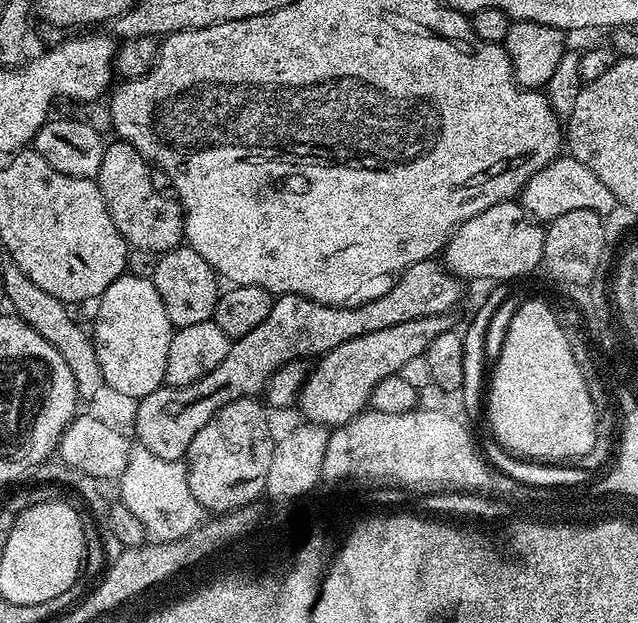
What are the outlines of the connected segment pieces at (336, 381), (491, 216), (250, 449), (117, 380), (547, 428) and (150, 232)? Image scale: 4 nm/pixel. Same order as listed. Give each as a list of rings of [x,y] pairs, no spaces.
[[[445,314],[398,322],[398,326],[386,326],[386,330],[358,334],[358,338],[350,338],[350,342],[342,342],[342,346],[324,353],[311,365],[296,403],[307,423],[334,429],[359,416],[369,407],[372,388],[384,378],[403,373],[411,360],[419,361],[438,334],[453,331],[452,318]]]
[[[515,199],[503,200],[460,224],[442,249],[442,263],[464,282],[515,282],[524,269],[532,269],[532,264],[539,263],[544,252],[544,230],[545,225],[534,219],[523,204]]]
[[[250,396],[238,398],[222,406],[222,410],[218,410],[218,414],[214,414],[198,434],[194,434],[186,457],[188,485],[190,494],[194,494],[205,513],[230,512],[257,503],[265,495],[276,440],[268,429],[264,412],[265,405],[259,399]]]
[[[127,274],[119,276],[117,280],[110,282],[110,286],[106,286],[106,290],[98,297],[96,306],[96,325],[93,328],[91,326],[90,335],[105,385],[113,387],[121,394],[128,394],[136,401],[165,387],[166,358],[170,354],[174,329],[170,318],[166,318],[166,306],[162,306],[162,298],[152,281]]]
[[[539,298],[534,304],[524,300],[513,314],[501,354],[494,360],[496,369],[493,372],[491,369],[490,384],[492,382],[496,388],[489,387],[486,392],[488,420],[492,423],[490,432],[508,452],[518,457],[531,458],[536,462],[576,462],[595,444],[594,404],[582,374],[578,373],[569,355],[565,329],[543,299]]]
[[[121,139],[115,143],[105,147],[102,170],[95,178],[110,210],[110,218],[114,218],[114,226],[118,226],[122,238],[134,248],[163,254],[181,247],[185,243],[184,210],[179,200],[171,195],[163,196],[152,185],[152,176],[148,173],[150,165],[132,144]]]

